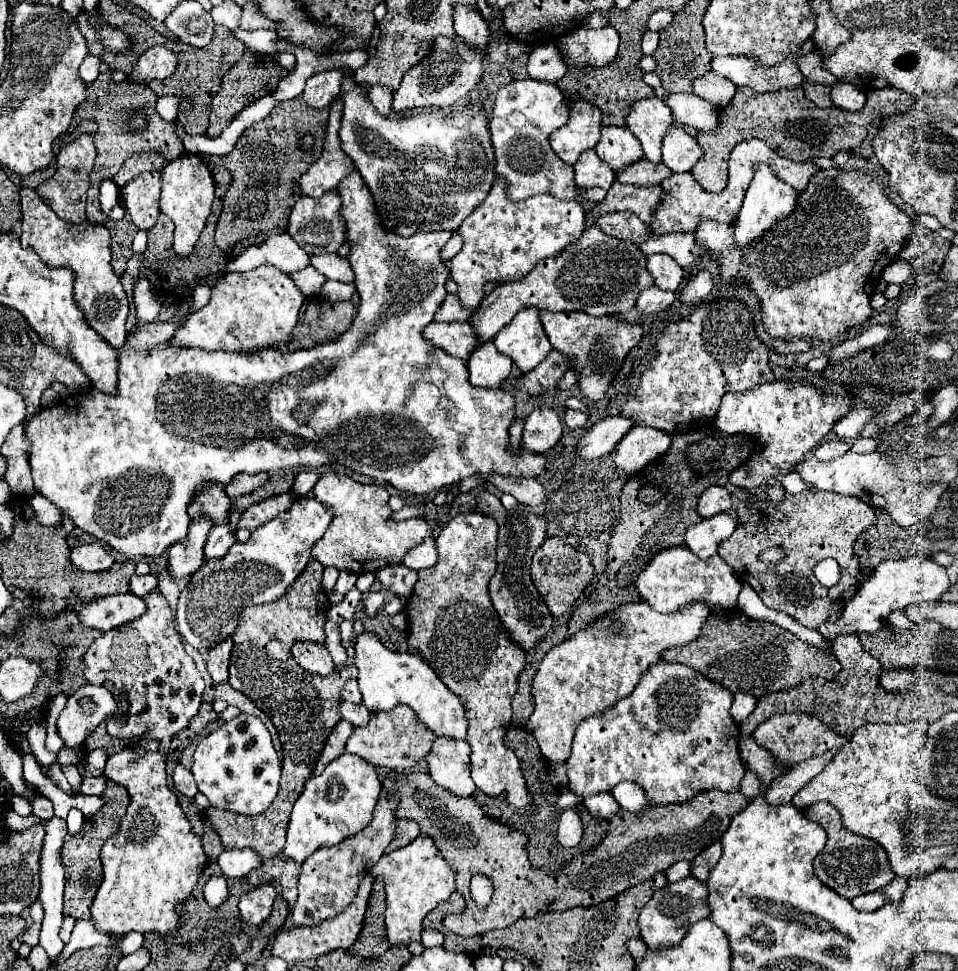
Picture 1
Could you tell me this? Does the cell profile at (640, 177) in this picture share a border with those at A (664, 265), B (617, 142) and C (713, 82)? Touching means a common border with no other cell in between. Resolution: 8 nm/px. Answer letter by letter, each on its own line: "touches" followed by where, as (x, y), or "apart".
A: apart
B: touches (629, 164)
C: apart

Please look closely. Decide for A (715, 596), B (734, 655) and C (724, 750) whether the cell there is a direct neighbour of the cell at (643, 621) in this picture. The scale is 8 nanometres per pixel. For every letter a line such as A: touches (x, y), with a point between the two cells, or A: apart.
A: touches (676, 609)
B: touches (688, 641)
C: touches (605, 710)

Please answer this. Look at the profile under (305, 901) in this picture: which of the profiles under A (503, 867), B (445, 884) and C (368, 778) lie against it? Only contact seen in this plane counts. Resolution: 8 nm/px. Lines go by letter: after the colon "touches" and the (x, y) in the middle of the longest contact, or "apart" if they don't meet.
A: touches (395, 804)
B: touches (375, 864)
C: touches (349, 836)

